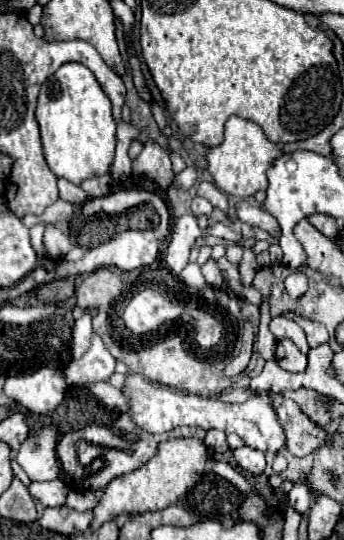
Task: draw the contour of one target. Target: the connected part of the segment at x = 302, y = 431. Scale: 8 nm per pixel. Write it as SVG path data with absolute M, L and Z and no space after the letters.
M267 391L267 395L271 397L281 427L285 429L285 441L291 455L305 457L313 453L317 447L327 443L327 433L319 429L307 415L303 415L303 411L295 401L275 391Z

